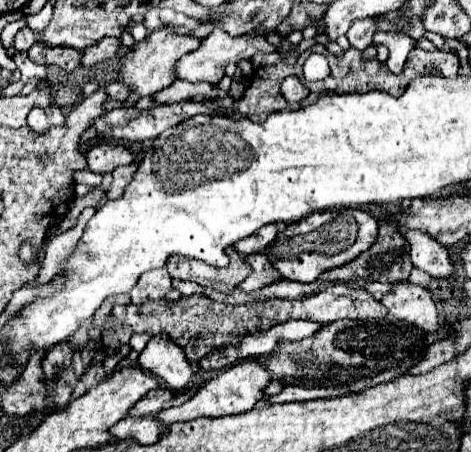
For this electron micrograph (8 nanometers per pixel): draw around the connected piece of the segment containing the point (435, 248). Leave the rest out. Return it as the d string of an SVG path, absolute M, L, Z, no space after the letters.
M399 225L399 231L410 245L410 257L413 265L423 269L435 279L447 279L453 275L453 263L449 259L447 247L420 230L407 229Z

